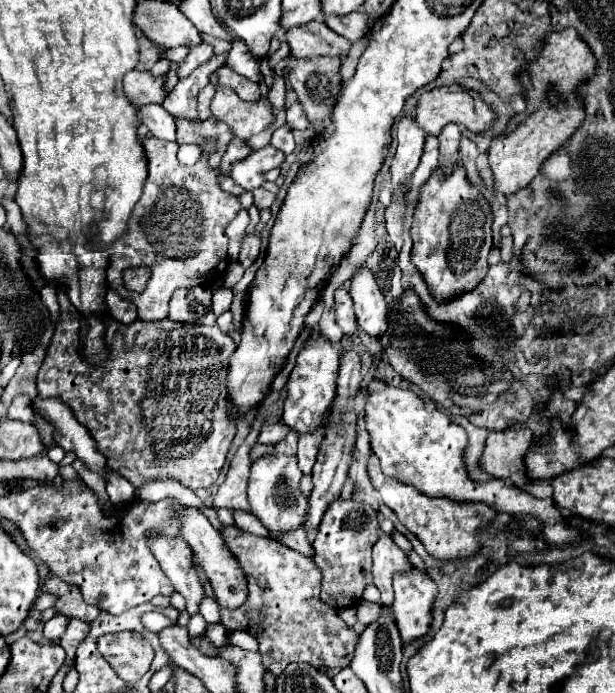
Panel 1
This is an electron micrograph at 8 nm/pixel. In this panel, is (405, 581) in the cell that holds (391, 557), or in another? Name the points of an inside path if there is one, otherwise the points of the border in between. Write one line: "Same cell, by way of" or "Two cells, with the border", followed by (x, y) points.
Two cells, with the border (391, 606), (393, 604), (393, 599), (395, 598), (395, 592), (393, 589), (393, 575), (395, 573), (411, 570), (413, 567)

